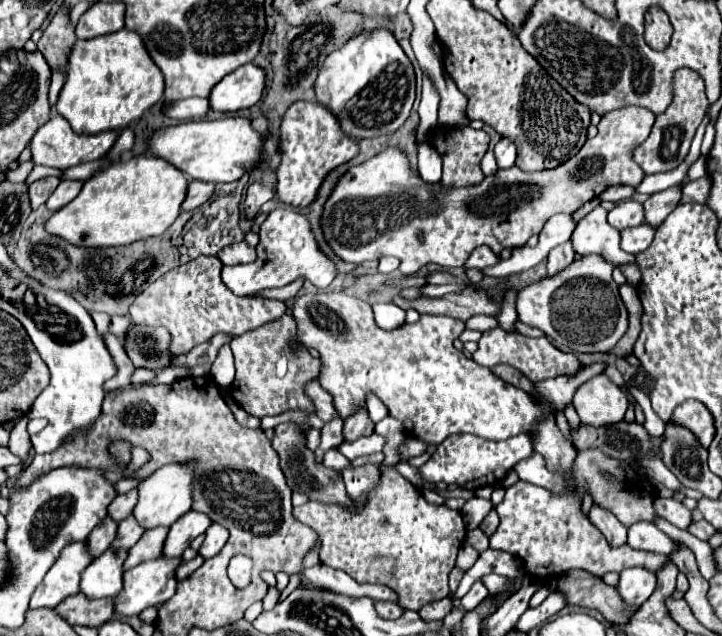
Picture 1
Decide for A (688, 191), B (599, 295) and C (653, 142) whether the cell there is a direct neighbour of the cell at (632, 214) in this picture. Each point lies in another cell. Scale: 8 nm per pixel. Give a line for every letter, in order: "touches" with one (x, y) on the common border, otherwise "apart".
A: apart
B: apart
C: apart

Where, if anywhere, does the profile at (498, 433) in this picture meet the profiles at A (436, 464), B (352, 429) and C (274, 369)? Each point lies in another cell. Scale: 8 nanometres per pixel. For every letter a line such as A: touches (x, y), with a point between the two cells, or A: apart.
A: touches (490, 439)
B: touches (354, 411)
C: touches (294, 327)

